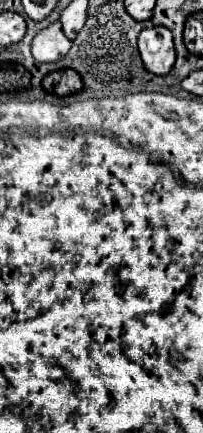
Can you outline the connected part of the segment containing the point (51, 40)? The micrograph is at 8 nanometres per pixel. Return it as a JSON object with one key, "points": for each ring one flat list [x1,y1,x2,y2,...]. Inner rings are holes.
{"points":[[53,23,51,27,39,31,39,33,35,35,35,39,33,39,33,45,31,45,33,57,35,57,39,63,59,61,61,57,67,55,69,49,71,49,71,41,63,35,59,23]]}

